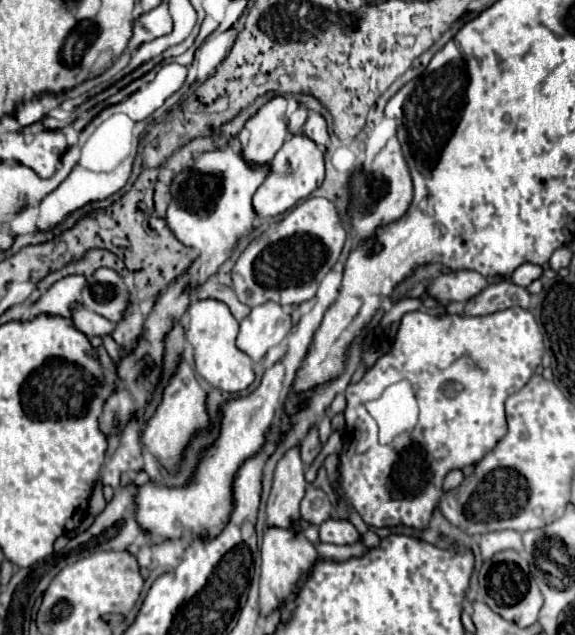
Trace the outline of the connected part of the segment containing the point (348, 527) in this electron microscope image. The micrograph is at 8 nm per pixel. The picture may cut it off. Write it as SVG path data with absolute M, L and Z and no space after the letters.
M331 517L319 527L319 537L323 543L335 543L335 545L353 545L361 541L359 531L349 521L335 517Z

